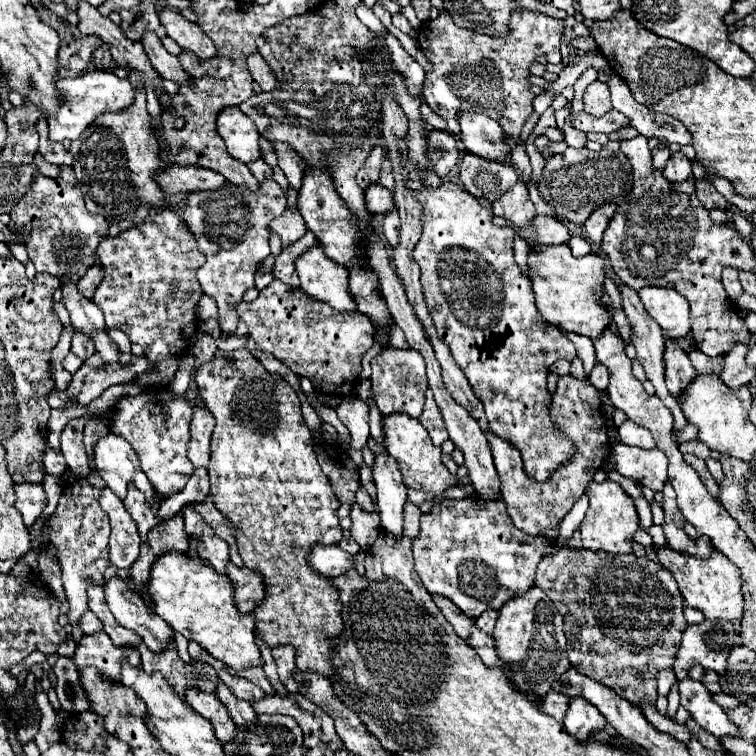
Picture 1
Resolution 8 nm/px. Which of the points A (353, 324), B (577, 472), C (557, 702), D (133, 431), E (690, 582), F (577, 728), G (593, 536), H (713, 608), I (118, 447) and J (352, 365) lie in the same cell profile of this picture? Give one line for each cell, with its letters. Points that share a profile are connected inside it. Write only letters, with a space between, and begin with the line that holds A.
A J
B
C
D
E H
F
G
I

